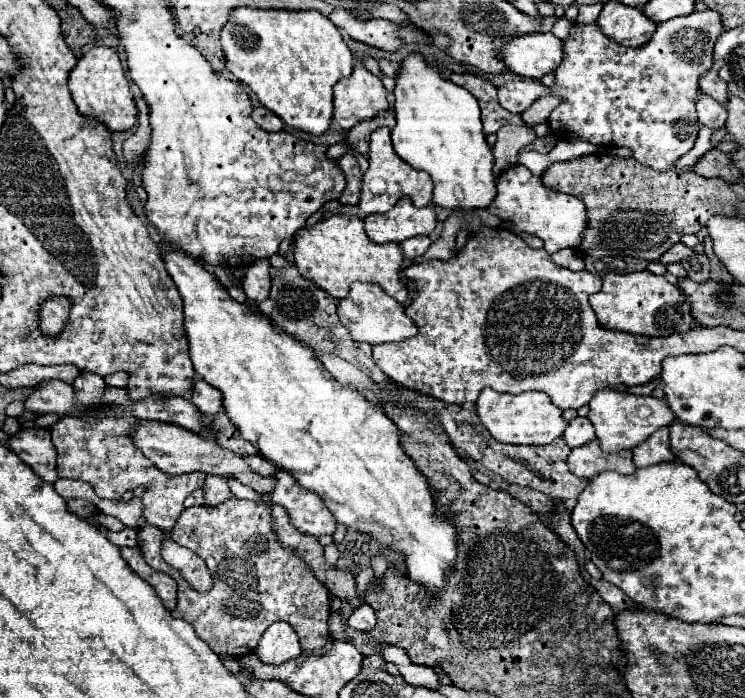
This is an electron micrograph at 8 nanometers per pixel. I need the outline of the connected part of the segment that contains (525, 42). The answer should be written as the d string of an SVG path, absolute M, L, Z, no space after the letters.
M530 33L512 39L502 51L502 59L510 71L540 79L562 63L564 43L554 33Z

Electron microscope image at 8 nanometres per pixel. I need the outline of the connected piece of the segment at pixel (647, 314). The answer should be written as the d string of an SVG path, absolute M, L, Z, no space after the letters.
M650 271L604 275L602 289L590 297L590 305L602 327L632 335L668 337L672 333L684 333L692 325L690 303L680 289L668 283L664 277L652 275Z

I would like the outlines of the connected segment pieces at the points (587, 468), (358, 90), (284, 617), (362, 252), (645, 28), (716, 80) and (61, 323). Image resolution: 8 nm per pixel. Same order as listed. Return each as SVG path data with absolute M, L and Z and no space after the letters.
M598 439L572 449L568 459L568 469L584 479L590 479L602 471L616 471L622 475L630 475L636 467L632 463L632 451L618 451L616 455L604 455Z
M360 61L354 65L352 75L334 87L334 121L346 131L388 109L388 93L382 81Z
M232 497L226 503L222 503L220 507L190 507L180 515L170 537L172 537L172 541L176 541L182 547L192 549L196 555L200 555L206 561L206 565L214 577L214 589L208 593L194 591L186 581L180 581L178 571L174 571L172 567L168 567L162 561L162 557L160 557L162 537L164 535L160 529L146 525L144 529L138 531L138 547L140 547L146 563L152 569L170 575L178 583L178 605L172 611L172 617L188 621L194 627L196 635L202 641L206 641L214 653L234 655L234 657L252 653L256 649L262 633L274 621L290 623L306 653L324 649L324 645L328 643L328 639L330 639L330 633L328 633L330 593L324 587L324 583L320 583L316 579L316 575L310 571L310 567L300 557L296 557L290 549L284 549L278 545L276 535L270 527L270 507L268 505L256 505L254 501L242 501L242 499Z
M338 213L308 229L300 229L296 233L294 263L302 277L312 279L320 289L330 293L334 299L346 299L350 285L354 281L376 283L400 303L408 299L408 289L406 283L402 281L404 255L400 245L372 243L364 233L362 219L358 219L356 215Z
M606 1L598 17L602 31L616 39L624 47L640 47L650 41L656 31L656 23L650 21L640 9L622 5L620 1Z
M712 67L710 71L706 71L700 77L700 89L704 93L708 93L710 97L714 97L718 103L726 105L726 101L728 101L728 89L726 89L726 83L720 79L716 67Z
M66 297L46 299L38 309L38 329L44 337L56 337L68 323L70 303Z

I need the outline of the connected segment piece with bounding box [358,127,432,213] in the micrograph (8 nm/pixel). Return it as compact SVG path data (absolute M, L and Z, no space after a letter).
M380 127L372 133L368 157L370 157L370 167L364 173L362 195L360 195L360 203L358 203L358 207L364 213L386 213L402 197L410 197L416 207L426 207L432 203L432 179L430 179L430 175L424 171L416 171L414 167L410 167L408 163L404 163L404 159L400 159L396 155L392 141L390 141L388 127Z

